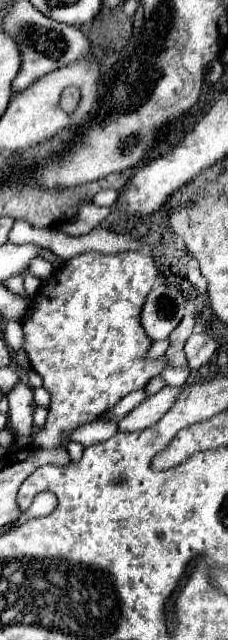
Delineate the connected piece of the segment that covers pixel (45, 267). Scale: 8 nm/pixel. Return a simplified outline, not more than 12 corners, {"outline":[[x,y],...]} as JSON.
{"outline":[[37,257],[28,271],[40,280],[52,275],[49,261]]}

